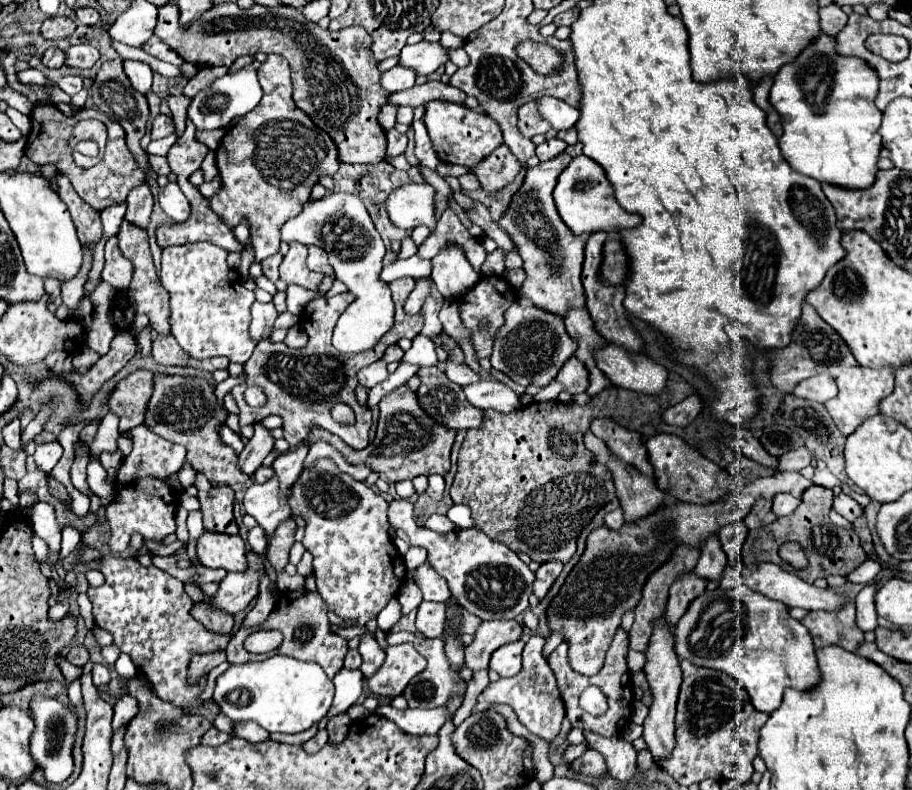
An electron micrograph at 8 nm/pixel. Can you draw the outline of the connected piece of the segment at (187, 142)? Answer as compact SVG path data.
M187 119L185 133L177 139L177 143L169 151L169 161L177 161L177 165L185 165L185 181L189 181L191 173L197 171L209 151L209 147L195 139L195 125Z

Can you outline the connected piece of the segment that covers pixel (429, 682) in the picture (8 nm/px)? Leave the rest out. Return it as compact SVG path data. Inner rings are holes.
M399 631L399 633L387 633L387 643L389 645L397 645L397 643L411 643L415 645L415 649L427 659L427 667L415 675L411 679L411 683L407 685L407 689L403 691L403 697L407 699L409 707L427 707L427 709L435 709L435 707L441 707L445 705L447 697L459 689L455 687L455 677L451 673L451 667L447 665L447 657L443 653L443 639L425 639L425 637L417 637L415 633L409 633L409 631Z

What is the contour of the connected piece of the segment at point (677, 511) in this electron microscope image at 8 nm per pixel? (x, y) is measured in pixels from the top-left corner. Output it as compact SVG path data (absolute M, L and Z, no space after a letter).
M773 473L771 477L759 477L744 483L739 493L730 493L727 499L709 505L697 503L671 503L667 509L639 519L637 523L625 523L619 531L611 531L605 525L595 529L587 537L587 549L579 563L569 573L565 585L551 601L547 609L549 627L563 631L569 641L569 663L583 675L595 675L605 661L605 653L613 641L613 633L621 623L625 611L633 609L641 597L647 575L651 575L679 541L689 545L701 545L709 535L717 533L721 525L743 521L757 499L773 499L777 493L791 493L801 497L813 485L801 473Z

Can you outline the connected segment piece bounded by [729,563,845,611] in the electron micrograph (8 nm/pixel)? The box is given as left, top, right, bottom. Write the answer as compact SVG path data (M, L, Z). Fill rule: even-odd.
M759 563L757 569L749 569L743 577L743 569L732 567L732 585L729 589L734 588L739 584L747 583L751 589L767 595L769 599L777 599L789 607L803 607L803 609L809 609L809 611L815 611L815 609L839 609L845 599L841 599L837 593L833 593L829 587L827 589L817 589L815 585L799 579L795 573L789 573L785 569L781 569L779 565L775 563Z

